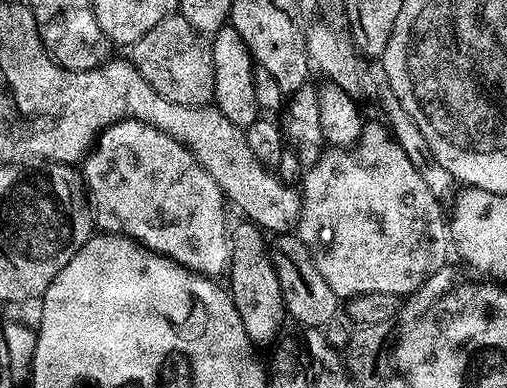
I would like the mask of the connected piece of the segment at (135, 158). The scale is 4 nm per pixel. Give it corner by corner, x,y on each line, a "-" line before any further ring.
123,118
108,125
96,137
82,161
82,179
92,223
101,233
127,237
141,248
164,256
199,276
220,278
229,271
232,242
230,223
224,213
226,201
223,190
185,144
180,144
155,124
147,120

